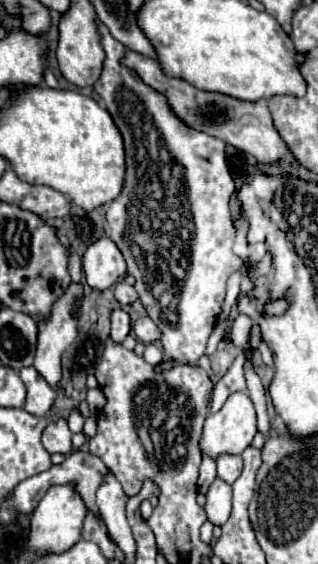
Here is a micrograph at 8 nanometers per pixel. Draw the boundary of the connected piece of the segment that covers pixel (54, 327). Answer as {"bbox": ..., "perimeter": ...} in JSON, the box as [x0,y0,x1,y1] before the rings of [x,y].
{"bbox":[34,285,82,391],"perimeter":[[[70,285],[68,291],[54,303],[50,319],[44,319],[38,329],[38,351],[34,359],[34,369],[48,381],[48,385],[58,391],[60,389],[60,357],[64,349],[76,337],[76,319],[70,315],[72,303],[82,297],[82,285]]]}

